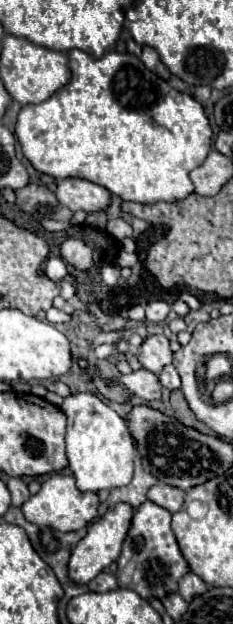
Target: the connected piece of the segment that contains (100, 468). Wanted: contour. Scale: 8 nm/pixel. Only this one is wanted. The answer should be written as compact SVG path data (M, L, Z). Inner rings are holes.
M84 392L64 398L60 406L68 418L66 428L66 456L68 468L76 478L76 488L82 492L112 490L126 486L132 480L134 472L134 444L132 434L124 420L98 396Z

